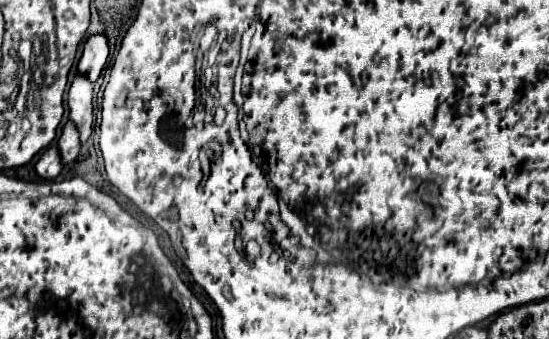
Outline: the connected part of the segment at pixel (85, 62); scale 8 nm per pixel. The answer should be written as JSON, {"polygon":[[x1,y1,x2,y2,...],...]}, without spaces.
{"polygon":[[95,34,91,38,87,38,85,42,85,50,83,56,77,64,79,74,89,78,91,82,97,82,97,78,101,76,105,64,109,58,109,46,107,46,107,38,103,34]]}

